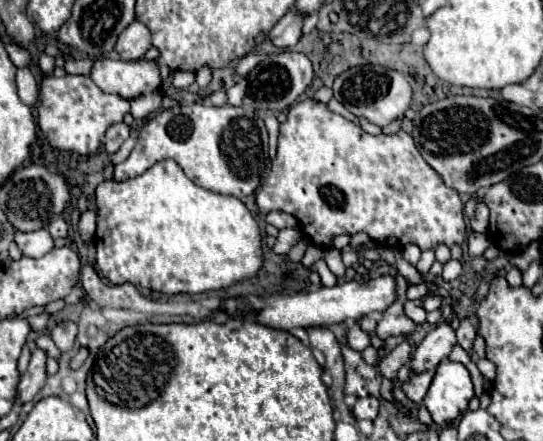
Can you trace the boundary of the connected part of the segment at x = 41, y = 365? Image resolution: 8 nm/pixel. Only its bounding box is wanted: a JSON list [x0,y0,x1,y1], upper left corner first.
[16,348,46,404]

